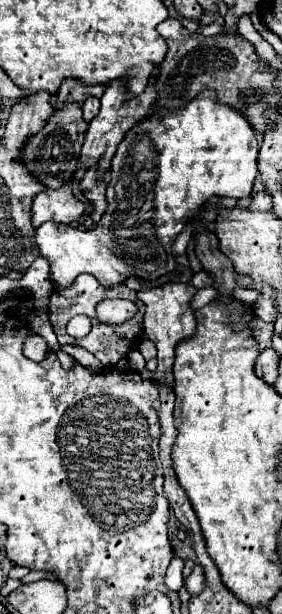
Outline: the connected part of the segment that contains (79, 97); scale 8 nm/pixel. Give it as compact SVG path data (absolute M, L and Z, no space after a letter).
M64 80L64 84L60 86L60 92L58 92L56 108L62 108L62 104L68 104L68 102L84 104L86 98L90 98L90 96L100 98L104 94L104 90L106 90L106 86L102 86L102 84L98 84L98 86L82 86L76 80Z

